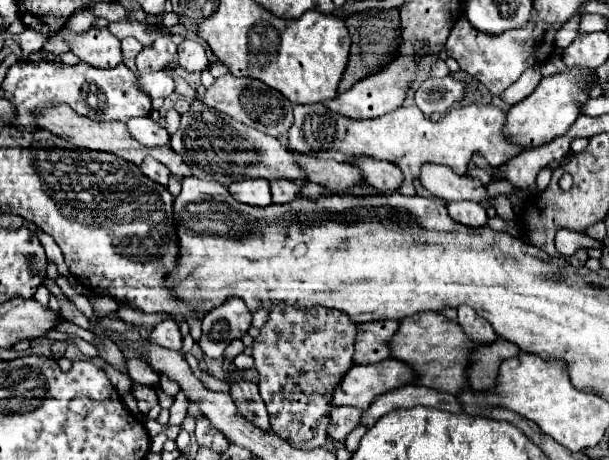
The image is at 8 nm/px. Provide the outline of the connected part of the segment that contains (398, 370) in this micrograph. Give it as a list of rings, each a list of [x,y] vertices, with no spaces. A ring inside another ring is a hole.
[[[393,357],[375,365],[353,365],[345,379],[341,379],[337,391],[333,391],[331,403],[367,409],[375,397],[409,381],[411,369]]]

